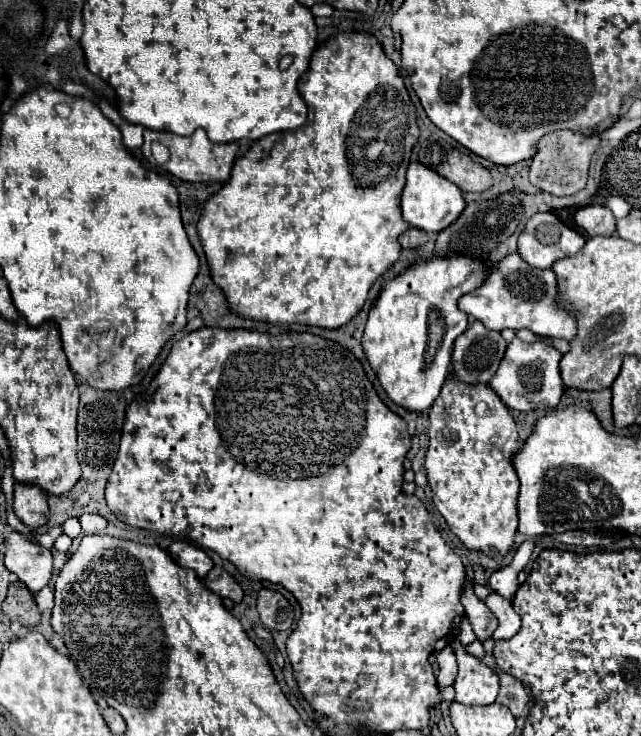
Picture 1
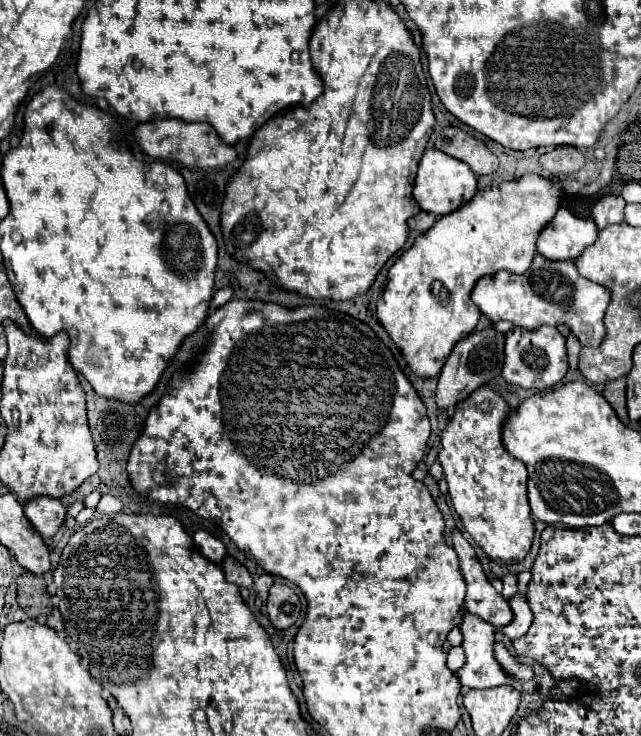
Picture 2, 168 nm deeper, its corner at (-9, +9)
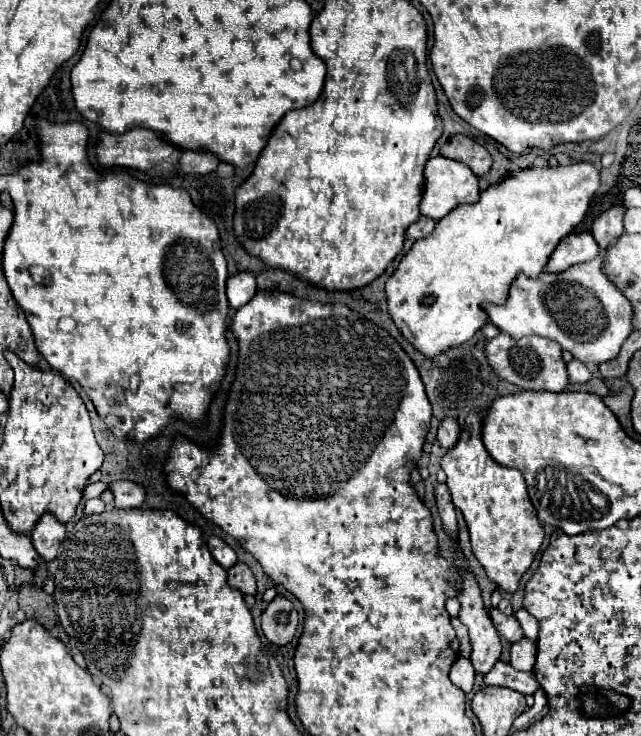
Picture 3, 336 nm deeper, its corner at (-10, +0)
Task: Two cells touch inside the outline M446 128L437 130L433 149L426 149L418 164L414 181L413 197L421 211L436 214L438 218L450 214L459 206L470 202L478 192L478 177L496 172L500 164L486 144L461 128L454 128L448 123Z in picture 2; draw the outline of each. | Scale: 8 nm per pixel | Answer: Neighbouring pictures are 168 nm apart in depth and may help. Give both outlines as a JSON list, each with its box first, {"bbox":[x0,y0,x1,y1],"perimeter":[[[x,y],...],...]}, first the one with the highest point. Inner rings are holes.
[{"bbox":[434,123,500,177],"perimeter":[[[448,123],[445,126],[443,130],[437,130],[434,148],[465,162],[478,177],[496,172],[500,161],[486,144],[461,128],[454,128]]]},{"bbox":[413,149,478,218],"perimeter":[[[426,149],[418,164],[418,172],[414,181],[413,197],[421,208],[421,211],[436,214],[438,218],[450,214],[459,206],[470,202],[471,198],[478,192],[478,176],[473,173],[471,167],[437,150]]]}]

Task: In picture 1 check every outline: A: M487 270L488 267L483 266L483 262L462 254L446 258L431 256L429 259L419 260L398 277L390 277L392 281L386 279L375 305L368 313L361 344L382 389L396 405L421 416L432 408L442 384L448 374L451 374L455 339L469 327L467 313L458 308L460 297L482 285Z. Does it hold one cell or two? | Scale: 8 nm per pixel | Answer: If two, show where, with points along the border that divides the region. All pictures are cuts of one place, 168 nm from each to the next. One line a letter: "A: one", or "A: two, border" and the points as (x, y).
A: one

